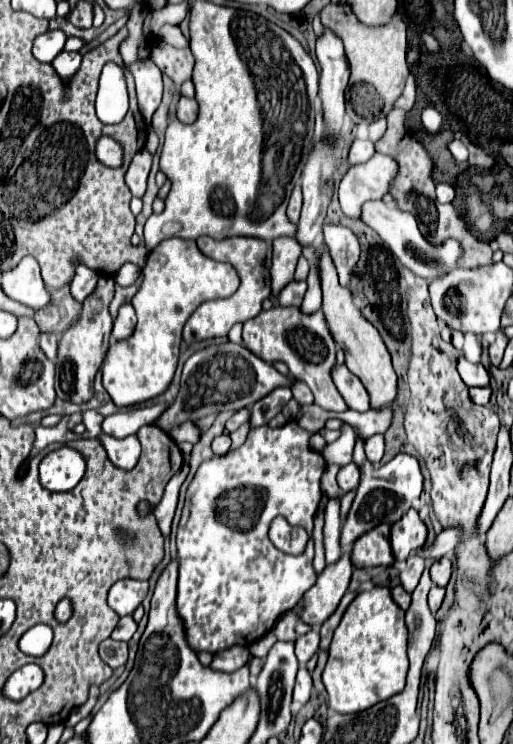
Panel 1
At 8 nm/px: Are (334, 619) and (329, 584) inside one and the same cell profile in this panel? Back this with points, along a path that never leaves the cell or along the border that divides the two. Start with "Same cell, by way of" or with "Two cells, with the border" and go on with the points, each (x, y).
Two cells, with the border (320, 626), (327, 619), (329, 619), (329, 617), (336, 611), (339, 603), (341, 602), (341, 599), (345, 596), (345, 593), (348, 592)

